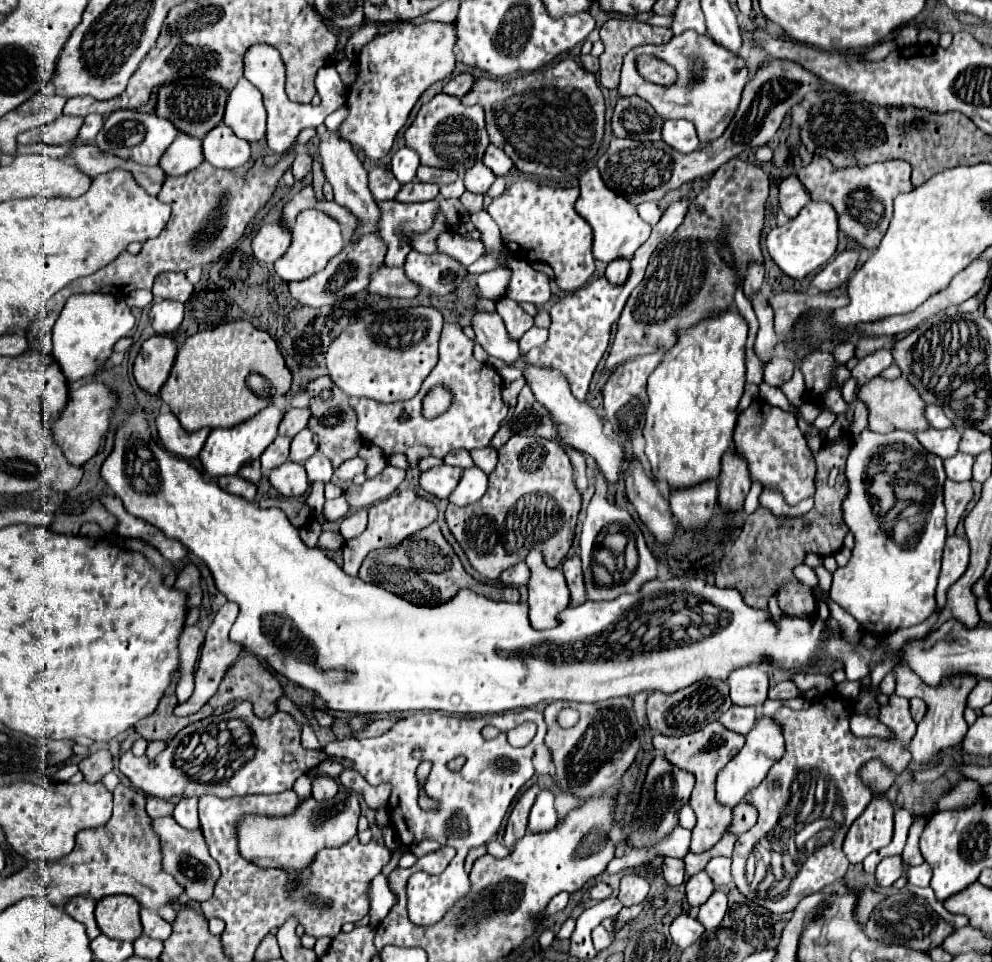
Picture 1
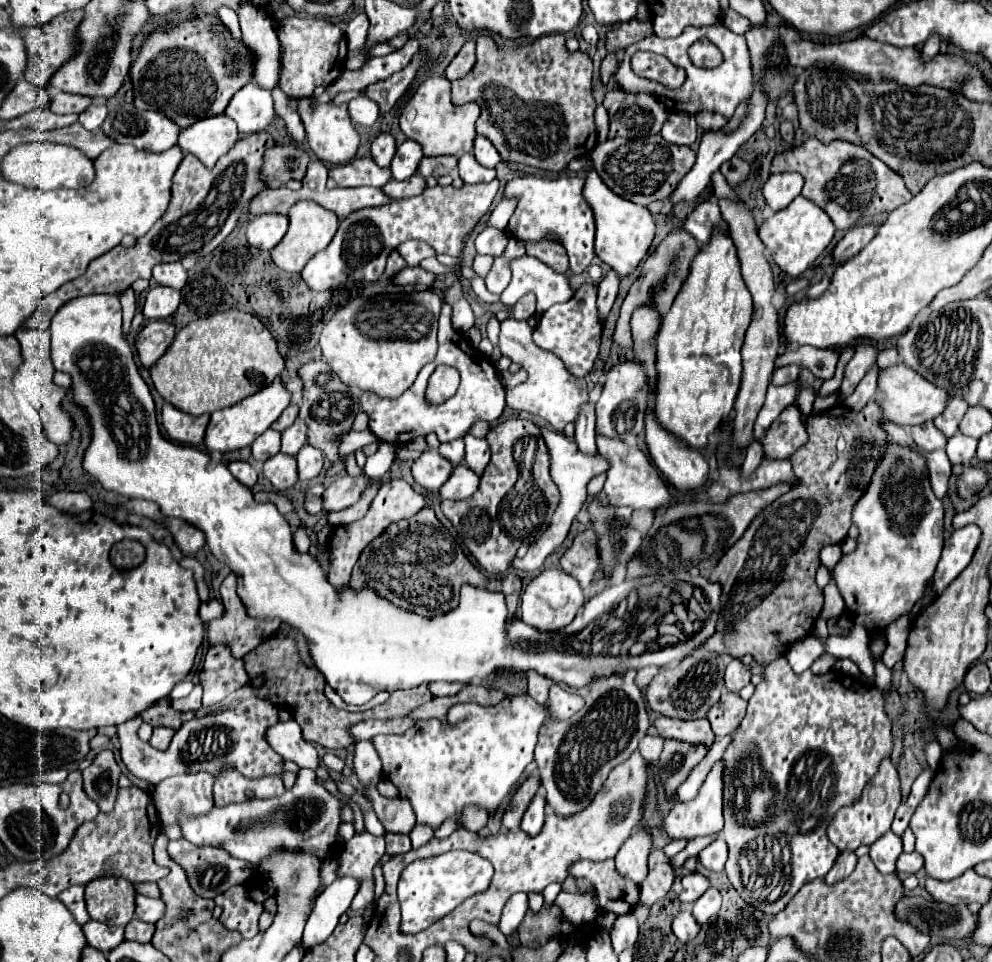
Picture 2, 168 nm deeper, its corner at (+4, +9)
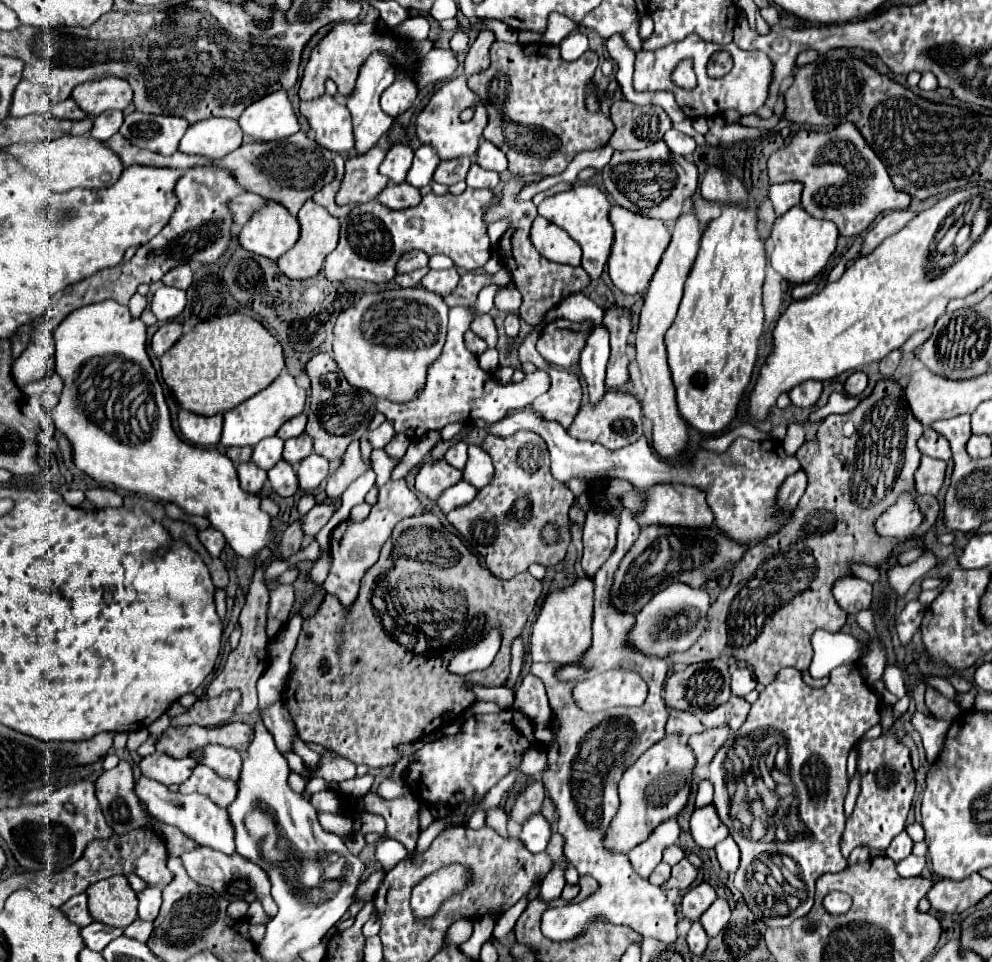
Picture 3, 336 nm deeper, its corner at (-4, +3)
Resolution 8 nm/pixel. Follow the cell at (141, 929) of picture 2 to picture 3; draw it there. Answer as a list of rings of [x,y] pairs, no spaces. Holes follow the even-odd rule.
[[[136,919],[132,925],[128,925],[128,927],[124,929],[124,935],[132,937],[132,939],[136,939],[136,941],[142,941],[142,943],[148,941],[150,933],[152,933],[152,923],[150,923],[150,921],[142,921],[142,919]]]

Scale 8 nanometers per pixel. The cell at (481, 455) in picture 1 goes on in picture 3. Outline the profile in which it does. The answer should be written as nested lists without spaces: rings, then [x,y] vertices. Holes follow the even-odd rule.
[[[470,445],[468,463],[464,467],[464,481],[468,481],[476,489],[482,489],[492,481],[492,477],[494,477],[494,467],[490,455],[486,455],[478,445]]]

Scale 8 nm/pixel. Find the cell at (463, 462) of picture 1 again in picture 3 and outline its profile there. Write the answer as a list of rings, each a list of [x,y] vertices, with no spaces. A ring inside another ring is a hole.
[[[460,441],[460,443],[456,443],[456,445],[452,445],[448,451],[446,451],[446,461],[452,465],[452,467],[456,467],[456,469],[464,469],[464,465],[466,465],[466,449],[468,449],[468,445],[464,443],[464,441]]]

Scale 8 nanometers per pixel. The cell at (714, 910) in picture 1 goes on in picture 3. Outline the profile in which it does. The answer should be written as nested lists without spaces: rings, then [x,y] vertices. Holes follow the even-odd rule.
[[[716,899],[700,917],[700,923],[704,927],[704,931],[708,933],[708,937],[716,937],[728,923],[730,919],[730,907],[724,899]]]

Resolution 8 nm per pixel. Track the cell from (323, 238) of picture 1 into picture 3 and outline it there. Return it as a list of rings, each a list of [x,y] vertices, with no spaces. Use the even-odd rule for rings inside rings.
[[[308,199],[300,213],[298,213],[298,221],[300,221],[300,227],[302,227],[302,233],[300,233],[300,239],[296,241],[296,245],[284,253],[280,259],[278,259],[278,267],[280,271],[290,277],[290,279],[308,279],[308,277],[314,277],[318,275],[318,271],[322,269],[322,263],[326,259],[326,255],[330,251],[336,249],[338,245],[338,231],[340,231],[340,223],[336,217],[332,217],[324,207],[316,205],[312,199]]]

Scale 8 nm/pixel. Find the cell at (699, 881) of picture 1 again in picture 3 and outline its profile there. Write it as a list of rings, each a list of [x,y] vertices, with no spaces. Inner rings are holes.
[[[704,881],[700,885],[696,885],[694,889],[690,889],[684,899],[682,899],[682,913],[686,919],[696,921],[716,899],[714,889]]]

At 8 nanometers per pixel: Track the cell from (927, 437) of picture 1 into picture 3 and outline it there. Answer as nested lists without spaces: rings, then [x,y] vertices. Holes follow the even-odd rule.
[[[932,427],[924,429],[922,437],[918,439],[918,449],[920,449],[922,455],[936,457],[936,459],[942,459],[942,461],[948,461],[952,457],[948,441],[940,433],[936,433]]]

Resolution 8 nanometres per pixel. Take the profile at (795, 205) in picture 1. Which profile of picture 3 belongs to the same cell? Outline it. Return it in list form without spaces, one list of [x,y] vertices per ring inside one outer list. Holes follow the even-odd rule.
[[[780,183],[770,187],[770,201],[778,217],[800,203],[800,189],[802,189],[800,183]]]

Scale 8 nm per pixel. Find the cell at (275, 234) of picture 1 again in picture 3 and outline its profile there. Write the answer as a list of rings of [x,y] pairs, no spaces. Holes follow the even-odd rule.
[[[268,199],[266,205],[242,225],[242,231],[238,233],[238,243],[250,253],[278,259],[294,247],[298,235],[298,219],[292,217],[284,205]]]

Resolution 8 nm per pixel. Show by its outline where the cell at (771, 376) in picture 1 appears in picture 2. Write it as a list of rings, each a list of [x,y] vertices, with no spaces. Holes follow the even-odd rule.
[[[798,365],[778,367],[778,369],[774,369],[774,373],[772,373],[772,385],[784,385],[784,383],[796,381],[796,379],[798,379],[798,373],[800,373],[800,367],[798,367]]]

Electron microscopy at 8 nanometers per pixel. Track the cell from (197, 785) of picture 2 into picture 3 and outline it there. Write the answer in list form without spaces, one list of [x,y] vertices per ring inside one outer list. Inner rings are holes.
[[[196,765],[190,779],[180,785],[180,791],[182,793],[204,793],[212,801],[216,801],[216,805],[226,809],[236,797],[236,781],[220,777],[208,765]]]

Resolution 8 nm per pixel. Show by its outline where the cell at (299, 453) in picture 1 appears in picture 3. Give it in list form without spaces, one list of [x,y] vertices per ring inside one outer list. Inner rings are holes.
[[[306,433],[284,441],[282,459],[288,461],[292,467],[296,467],[296,465],[298,465],[304,457],[308,457],[310,453],[312,453],[312,439],[310,439]]]

